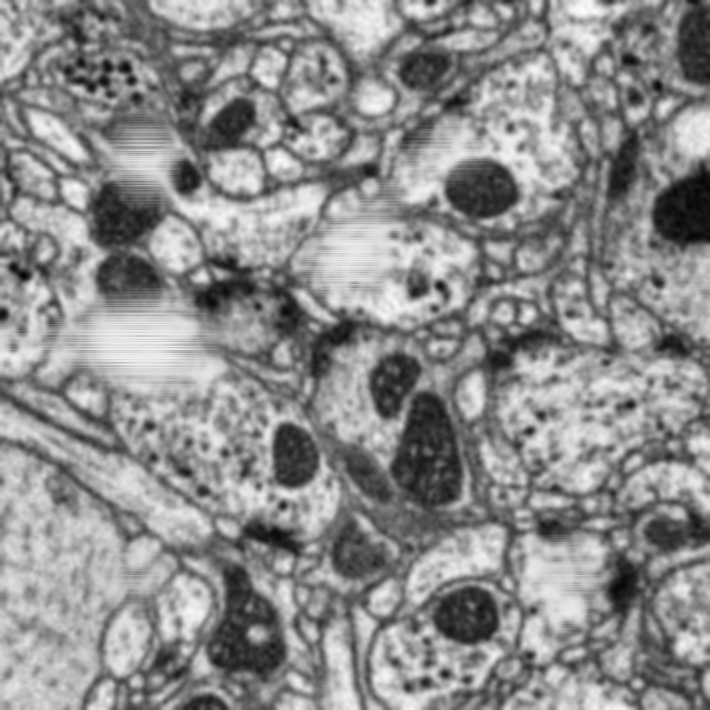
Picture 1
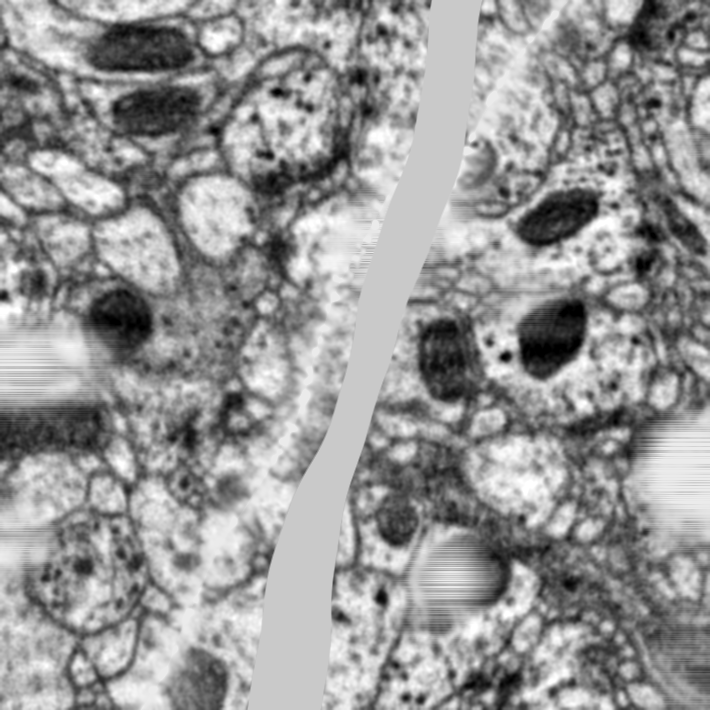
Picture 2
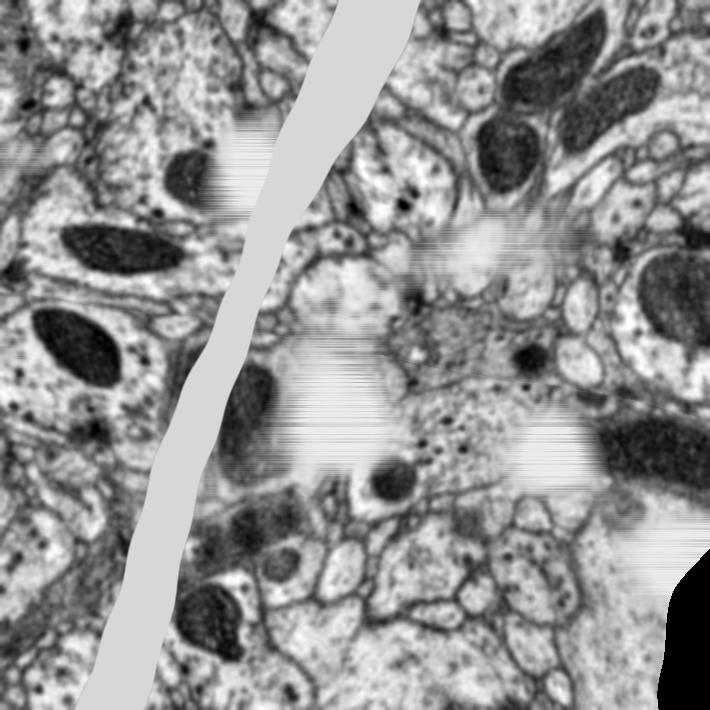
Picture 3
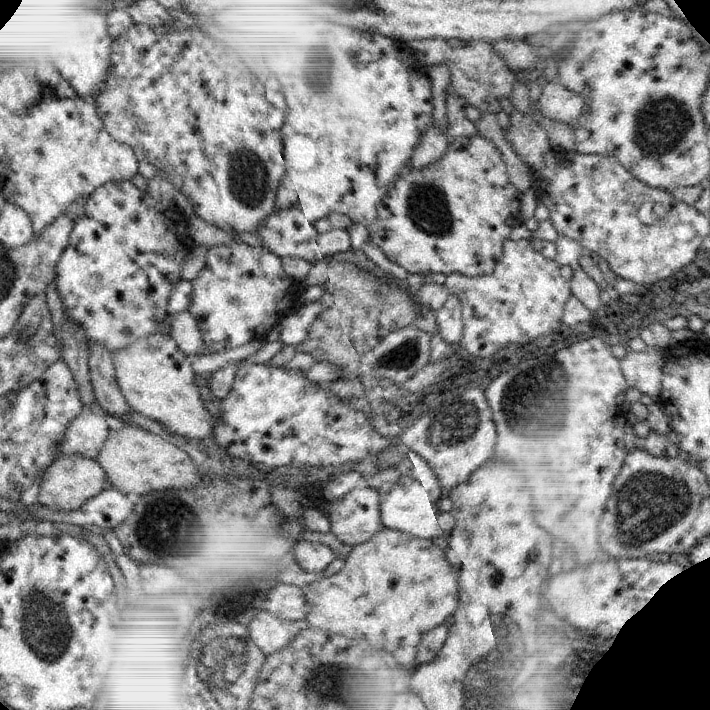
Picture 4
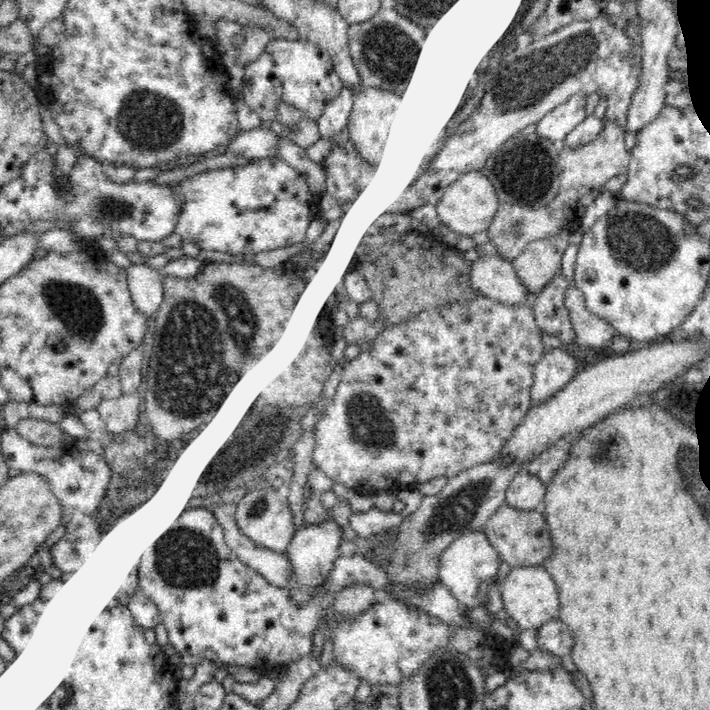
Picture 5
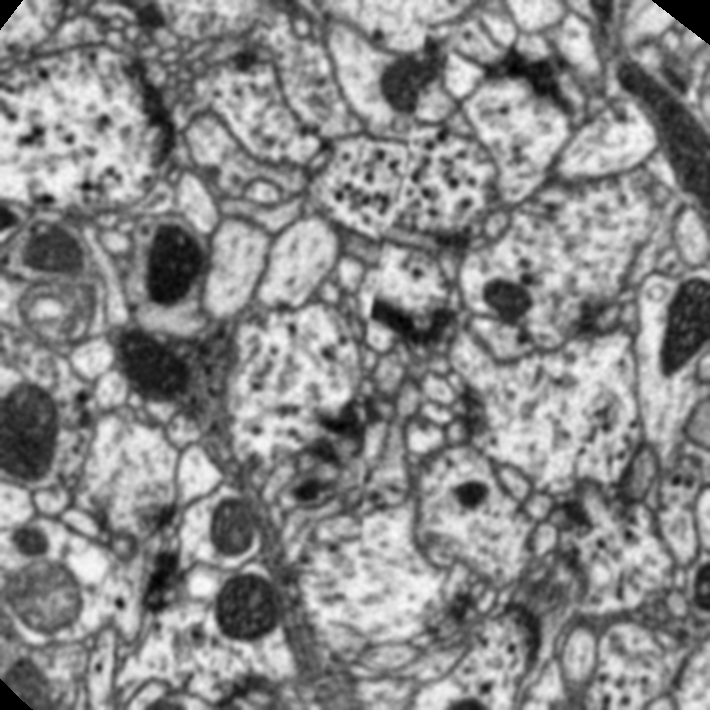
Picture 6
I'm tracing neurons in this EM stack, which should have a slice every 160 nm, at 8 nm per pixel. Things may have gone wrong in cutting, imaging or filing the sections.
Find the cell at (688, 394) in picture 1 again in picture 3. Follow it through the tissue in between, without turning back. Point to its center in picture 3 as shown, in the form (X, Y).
(53, 367)

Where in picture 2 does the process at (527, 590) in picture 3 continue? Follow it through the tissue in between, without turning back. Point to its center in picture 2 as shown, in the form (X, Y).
(91, 570)

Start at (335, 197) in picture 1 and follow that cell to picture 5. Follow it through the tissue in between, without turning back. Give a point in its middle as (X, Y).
(258, 143)

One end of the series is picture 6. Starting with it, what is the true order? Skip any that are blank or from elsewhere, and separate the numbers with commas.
6, 4, 2, 3, 5, 1

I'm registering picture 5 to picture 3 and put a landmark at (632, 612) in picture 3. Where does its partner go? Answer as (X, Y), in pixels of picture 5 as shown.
(636, 549)

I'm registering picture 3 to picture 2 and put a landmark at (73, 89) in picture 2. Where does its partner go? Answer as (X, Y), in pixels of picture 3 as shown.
(574, 112)

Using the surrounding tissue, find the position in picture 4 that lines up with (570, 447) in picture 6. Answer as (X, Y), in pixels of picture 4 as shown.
(380, 110)

